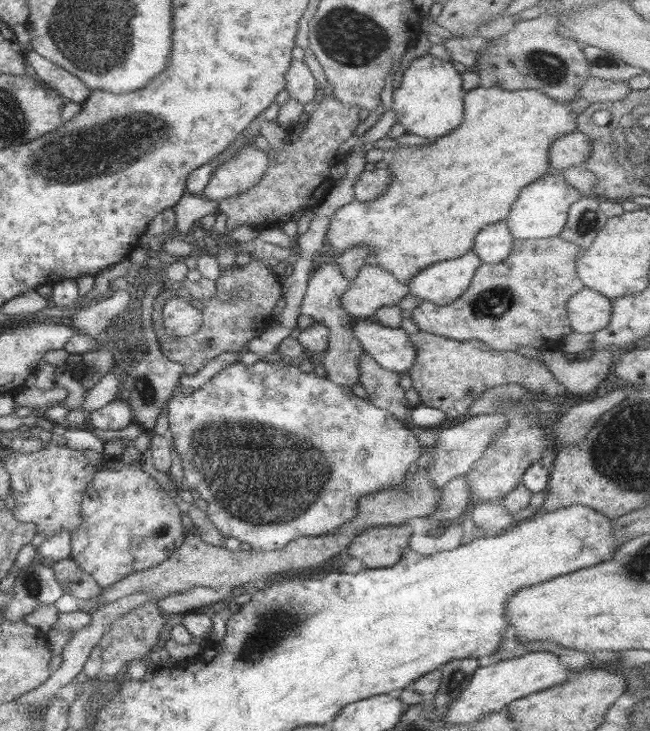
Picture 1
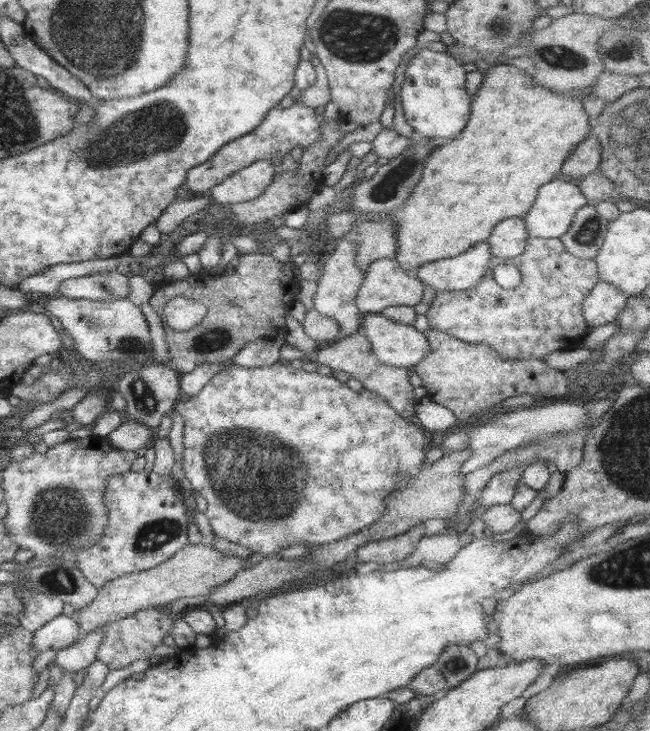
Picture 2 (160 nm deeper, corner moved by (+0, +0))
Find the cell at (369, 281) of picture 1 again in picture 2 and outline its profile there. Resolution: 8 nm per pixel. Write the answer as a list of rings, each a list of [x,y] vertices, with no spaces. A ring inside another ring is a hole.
[[[378,259],[369,264],[364,274],[364,283],[356,294],[354,304],[362,314],[381,314],[384,308],[396,305],[414,307],[421,303],[424,289],[425,286],[418,277],[406,273],[396,259]]]

